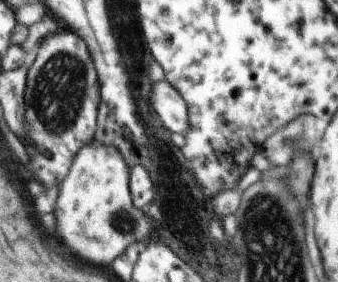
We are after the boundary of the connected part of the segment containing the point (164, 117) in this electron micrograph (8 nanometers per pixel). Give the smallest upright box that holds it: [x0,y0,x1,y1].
[149,79,189,135]

